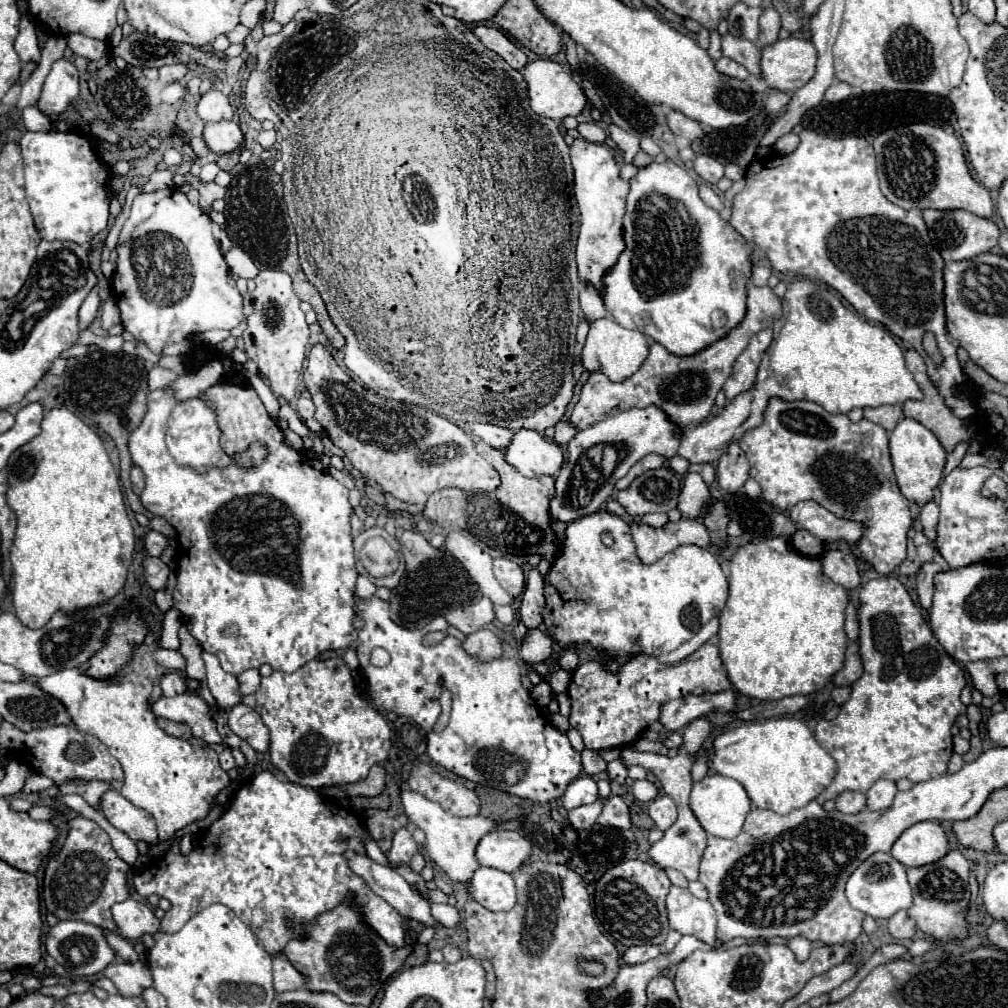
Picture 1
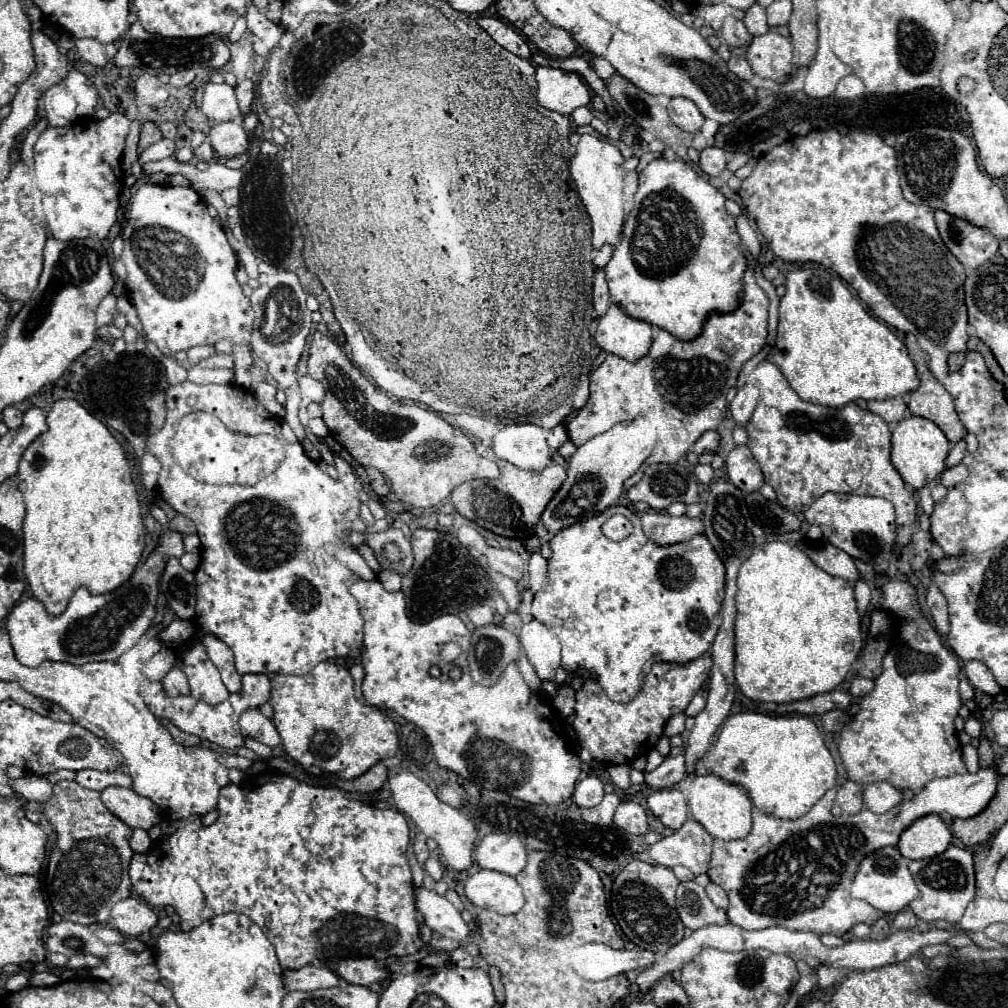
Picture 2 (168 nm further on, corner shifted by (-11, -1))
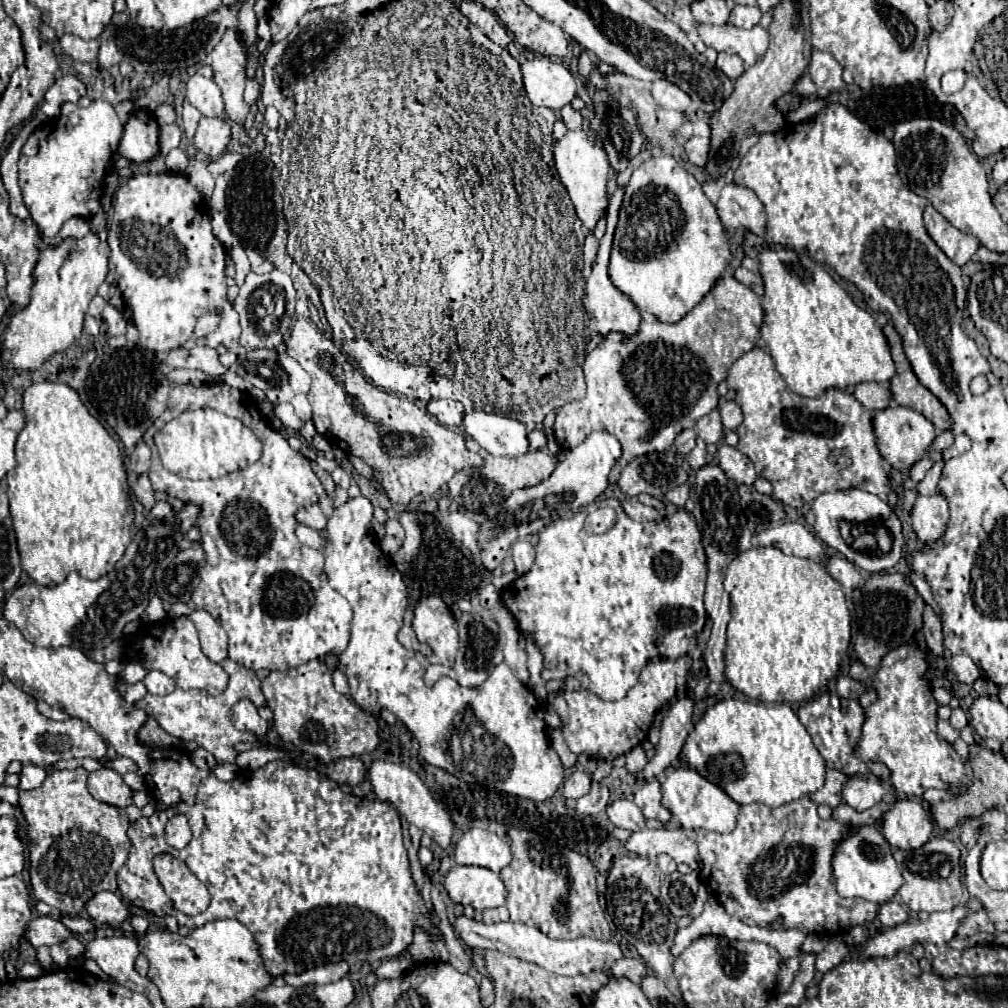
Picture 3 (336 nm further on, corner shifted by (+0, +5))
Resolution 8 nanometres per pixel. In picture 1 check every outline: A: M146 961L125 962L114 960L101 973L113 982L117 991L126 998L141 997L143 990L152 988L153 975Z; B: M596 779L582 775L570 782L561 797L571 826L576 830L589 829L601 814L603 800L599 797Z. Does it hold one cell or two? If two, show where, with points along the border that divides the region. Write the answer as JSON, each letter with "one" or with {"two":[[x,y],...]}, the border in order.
{"A":"one","B":{"two":[[599,799],[591,803],[577,805],[567,811]]}}

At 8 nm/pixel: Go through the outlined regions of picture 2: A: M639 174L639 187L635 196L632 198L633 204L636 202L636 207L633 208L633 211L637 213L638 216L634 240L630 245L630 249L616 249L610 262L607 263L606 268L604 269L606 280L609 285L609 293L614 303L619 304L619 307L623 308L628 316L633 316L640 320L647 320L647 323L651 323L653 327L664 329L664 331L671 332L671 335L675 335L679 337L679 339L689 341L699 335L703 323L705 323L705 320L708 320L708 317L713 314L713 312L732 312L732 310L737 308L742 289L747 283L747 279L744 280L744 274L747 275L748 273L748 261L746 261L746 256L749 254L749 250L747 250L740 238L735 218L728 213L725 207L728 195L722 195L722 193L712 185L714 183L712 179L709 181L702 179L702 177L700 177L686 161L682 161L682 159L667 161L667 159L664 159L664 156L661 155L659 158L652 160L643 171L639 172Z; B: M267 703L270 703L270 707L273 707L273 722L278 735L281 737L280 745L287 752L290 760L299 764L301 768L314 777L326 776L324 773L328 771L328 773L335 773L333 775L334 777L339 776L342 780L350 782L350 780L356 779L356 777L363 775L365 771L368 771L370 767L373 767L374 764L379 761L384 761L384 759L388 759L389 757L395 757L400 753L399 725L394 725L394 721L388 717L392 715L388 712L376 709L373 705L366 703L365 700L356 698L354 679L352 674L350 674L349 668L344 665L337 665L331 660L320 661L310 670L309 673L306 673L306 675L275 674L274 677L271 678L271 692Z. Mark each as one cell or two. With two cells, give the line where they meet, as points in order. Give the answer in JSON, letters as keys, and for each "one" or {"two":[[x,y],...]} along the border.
{"A":"one","B":"one"}

